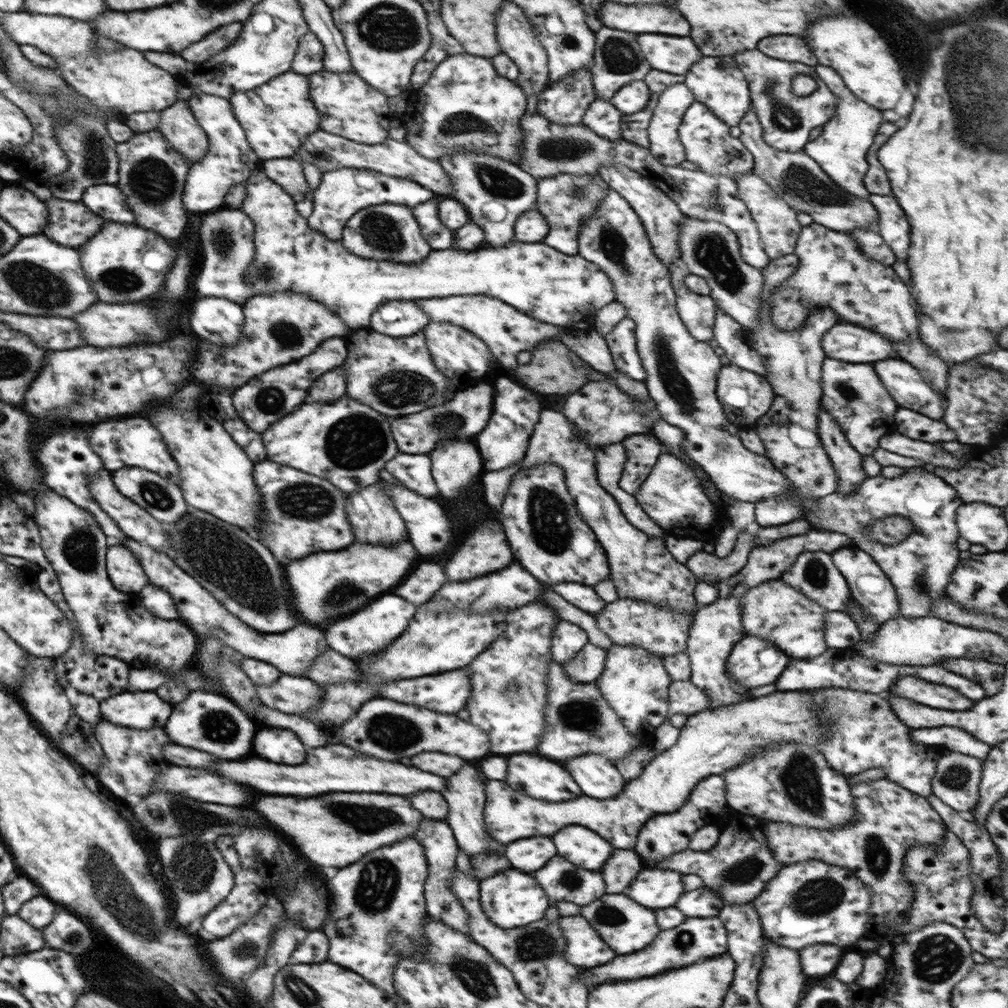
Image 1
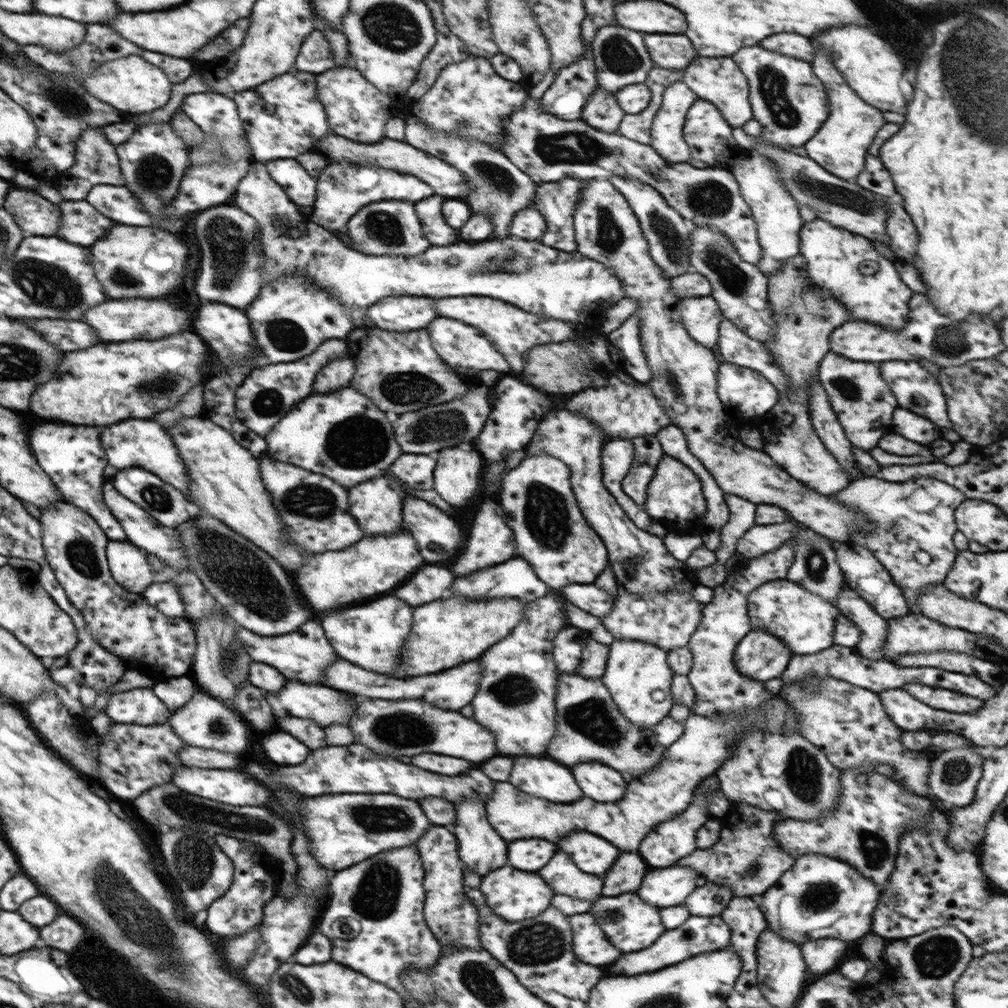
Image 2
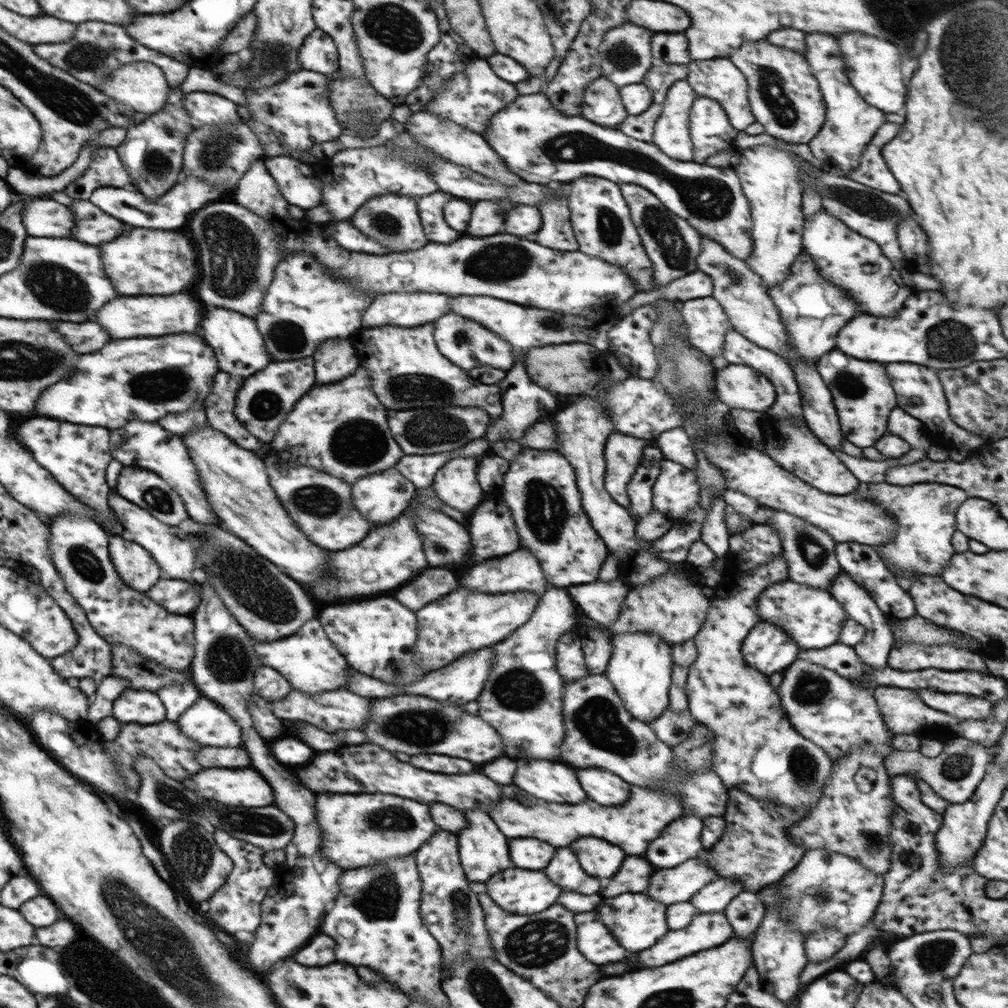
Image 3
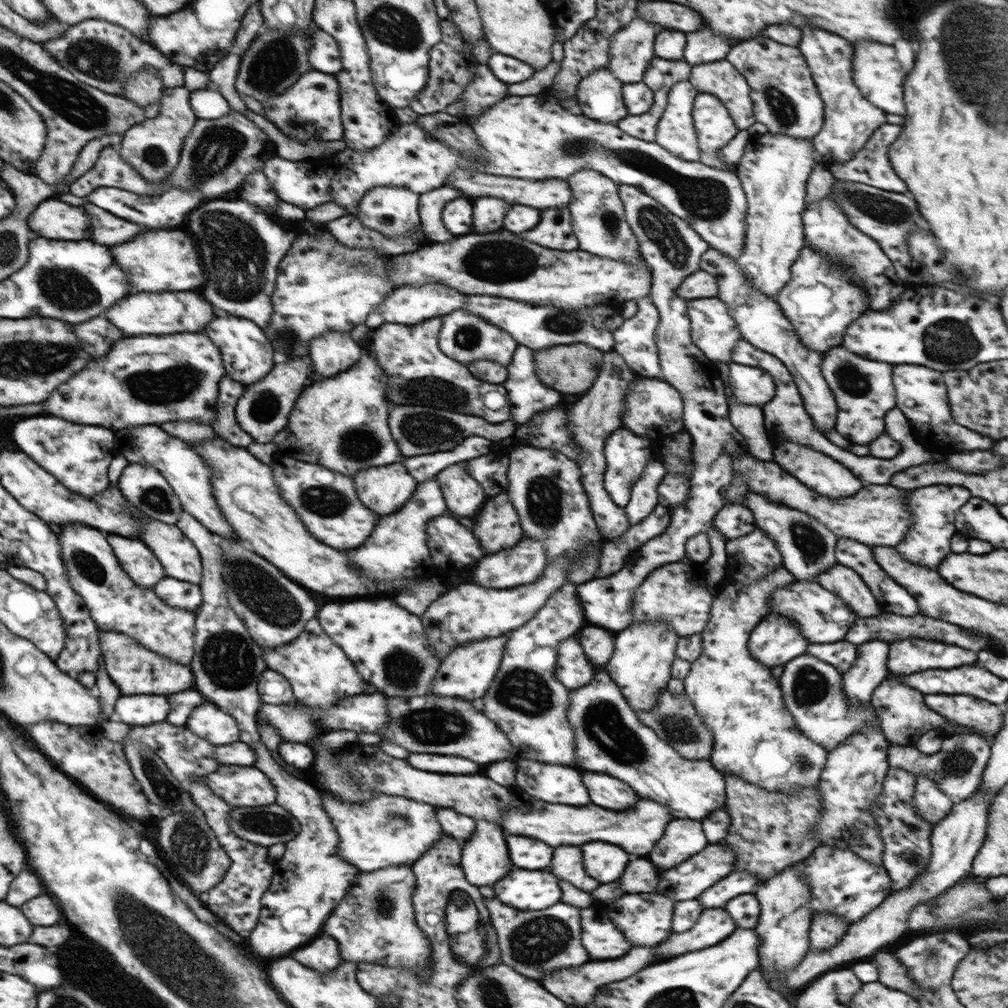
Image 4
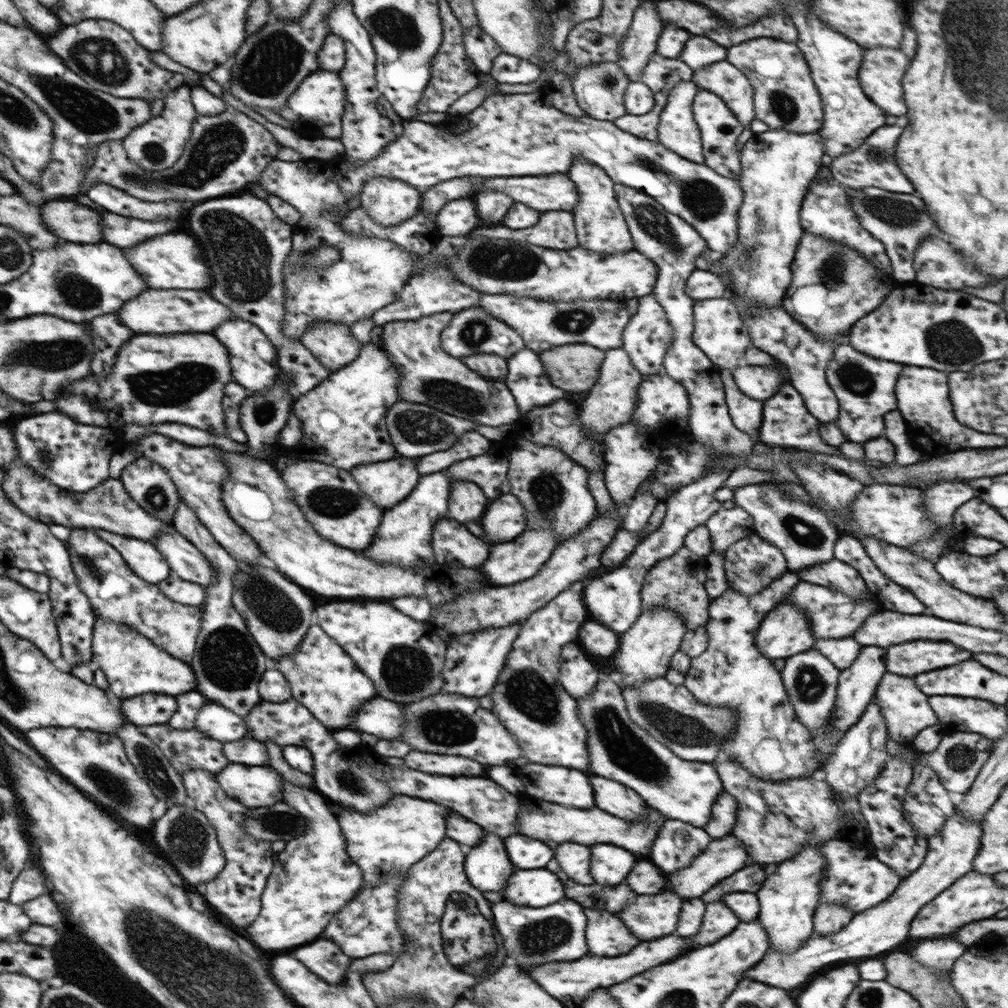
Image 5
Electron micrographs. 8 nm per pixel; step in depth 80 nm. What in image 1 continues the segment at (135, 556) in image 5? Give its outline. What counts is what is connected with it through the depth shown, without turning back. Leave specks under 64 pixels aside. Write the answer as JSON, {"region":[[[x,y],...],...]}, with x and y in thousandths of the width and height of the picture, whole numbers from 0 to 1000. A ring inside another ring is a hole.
{"region":[[[109,539],[106,544],[106,565],[108,572],[119,587],[138,588],[149,579],[139,555],[130,544]]]}

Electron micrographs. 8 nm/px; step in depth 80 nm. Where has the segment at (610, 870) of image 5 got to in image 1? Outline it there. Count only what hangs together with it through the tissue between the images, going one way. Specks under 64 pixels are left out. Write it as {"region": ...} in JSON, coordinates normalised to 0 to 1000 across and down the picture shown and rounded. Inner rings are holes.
{"region":[[[562,819],[548,829],[554,847],[567,857],[583,863],[595,864],[610,844],[604,835],[579,819]]]}

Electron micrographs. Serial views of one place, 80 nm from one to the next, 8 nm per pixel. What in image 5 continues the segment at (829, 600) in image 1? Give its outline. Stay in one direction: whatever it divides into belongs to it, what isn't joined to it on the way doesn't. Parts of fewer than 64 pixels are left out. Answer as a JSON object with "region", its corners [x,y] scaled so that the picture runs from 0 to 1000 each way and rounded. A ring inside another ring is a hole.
{"region":[[[756,479],[734,483],[728,487],[726,497],[746,512],[749,529],[776,548],[784,567],[794,567],[827,555],[827,544],[834,529],[812,503],[782,492],[778,487],[770,485],[768,480]]]}

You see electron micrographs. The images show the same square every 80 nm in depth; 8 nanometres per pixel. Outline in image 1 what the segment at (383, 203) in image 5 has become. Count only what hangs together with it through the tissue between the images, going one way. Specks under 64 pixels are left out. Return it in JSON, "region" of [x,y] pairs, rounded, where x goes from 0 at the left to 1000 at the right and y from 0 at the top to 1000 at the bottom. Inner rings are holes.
{"region":[[[377,202],[357,207],[341,224],[337,239],[343,248],[357,256],[389,260],[417,261],[429,247],[421,238],[415,220],[409,214],[409,207],[397,202]]]}

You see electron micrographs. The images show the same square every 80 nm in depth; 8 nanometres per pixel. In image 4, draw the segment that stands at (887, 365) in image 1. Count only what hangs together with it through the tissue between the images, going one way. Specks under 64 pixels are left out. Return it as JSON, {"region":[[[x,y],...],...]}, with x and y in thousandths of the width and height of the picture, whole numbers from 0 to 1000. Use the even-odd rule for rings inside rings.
{"region":[[[887,363],[885,367],[887,383],[889,383],[889,399],[891,405],[911,423],[921,431],[921,435],[929,437],[931,440],[940,440],[940,446],[982,446],[986,444],[986,437],[976,434],[974,431],[961,427],[956,423],[949,421],[940,405],[939,385],[935,377],[936,370],[929,367],[923,367],[919,363]]]}

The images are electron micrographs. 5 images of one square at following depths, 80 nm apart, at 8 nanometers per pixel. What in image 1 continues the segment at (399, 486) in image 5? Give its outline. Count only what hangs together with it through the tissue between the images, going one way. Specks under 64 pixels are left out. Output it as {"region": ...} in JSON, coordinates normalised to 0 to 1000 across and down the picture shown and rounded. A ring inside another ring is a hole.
{"region":[[[375,480],[359,483],[359,486],[349,488],[344,491],[345,498],[343,498],[343,510],[352,532],[352,538],[364,539],[371,542],[387,543],[393,541],[393,538],[398,536],[406,536],[406,528],[397,509],[390,501],[389,495],[384,490],[383,485],[379,486]]]}

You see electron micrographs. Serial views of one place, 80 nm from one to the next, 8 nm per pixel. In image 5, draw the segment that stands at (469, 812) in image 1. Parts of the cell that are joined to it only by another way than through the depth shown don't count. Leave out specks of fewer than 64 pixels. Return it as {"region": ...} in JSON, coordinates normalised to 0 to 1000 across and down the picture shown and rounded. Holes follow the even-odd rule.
{"region":[[[482,825],[475,838],[462,842],[461,866],[468,879],[476,885],[498,887],[502,873],[508,869],[510,859],[504,853],[498,831]]]}

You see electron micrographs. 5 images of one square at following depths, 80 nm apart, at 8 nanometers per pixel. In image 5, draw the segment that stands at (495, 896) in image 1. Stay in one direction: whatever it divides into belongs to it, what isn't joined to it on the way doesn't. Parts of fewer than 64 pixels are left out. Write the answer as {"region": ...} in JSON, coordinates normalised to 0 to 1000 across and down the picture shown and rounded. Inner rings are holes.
{"region":[[[540,861],[510,865],[497,888],[501,895],[525,901],[539,901],[561,890],[554,869]]]}

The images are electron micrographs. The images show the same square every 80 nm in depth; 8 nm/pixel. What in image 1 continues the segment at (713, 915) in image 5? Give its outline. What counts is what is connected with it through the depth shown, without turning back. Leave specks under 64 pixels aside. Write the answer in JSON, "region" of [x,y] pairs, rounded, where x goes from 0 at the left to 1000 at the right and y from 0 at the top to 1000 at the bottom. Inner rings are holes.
{"region":[[[681,910],[671,921],[666,923],[657,923],[647,937],[643,937],[639,942],[631,944],[631,946],[621,946],[621,948],[611,948],[609,956],[603,954],[599,958],[587,960],[583,966],[579,966],[581,976],[591,978],[591,976],[599,976],[599,974],[615,974],[615,972],[631,972],[631,970],[643,970],[643,968],[651,968],[663,964],[663,962],[671,962],[675,959],[687,957],[687,955],[694,955],[698,951],[704,951],[712,947],[721,945],[722,924],[712,910],[706,911],[686,911]]]}

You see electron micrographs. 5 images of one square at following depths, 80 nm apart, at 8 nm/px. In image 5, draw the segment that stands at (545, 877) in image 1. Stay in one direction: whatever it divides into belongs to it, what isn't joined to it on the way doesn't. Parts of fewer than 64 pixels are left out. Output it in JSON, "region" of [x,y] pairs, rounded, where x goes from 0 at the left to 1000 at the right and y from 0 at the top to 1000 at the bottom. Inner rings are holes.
{"region":[[[560,835],[552,841],[554,859],[562,865],[562,869],[579,879],[590,876],[588,869],[585,869],[585,854],[583,839],[571,835]]]}

